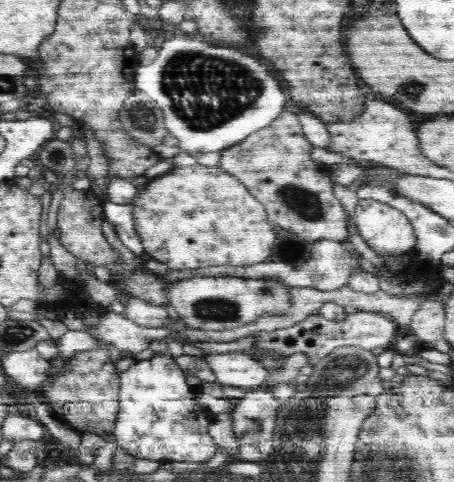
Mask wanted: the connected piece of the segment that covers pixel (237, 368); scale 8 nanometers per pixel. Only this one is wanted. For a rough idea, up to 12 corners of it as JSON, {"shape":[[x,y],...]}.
{"shape":[[244,351],[204,354],[221,386],[265,387],[269,372]]}

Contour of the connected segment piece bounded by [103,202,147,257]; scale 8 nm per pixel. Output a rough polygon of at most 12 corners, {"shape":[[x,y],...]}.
{"shape":[[104,203],[104,217],[137,257],[147,254],[135,230],[135,204]]}

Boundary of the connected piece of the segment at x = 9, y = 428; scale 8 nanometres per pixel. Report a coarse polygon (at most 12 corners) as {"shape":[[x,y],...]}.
{"shape":[[10,411],[3,440],[44,441],[46,427],[32,415]]}

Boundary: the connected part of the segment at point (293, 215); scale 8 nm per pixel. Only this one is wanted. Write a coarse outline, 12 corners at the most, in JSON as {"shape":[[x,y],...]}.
{"shape":[[291,109],[221,150],[267,218],[346,241],[348,214]]}

